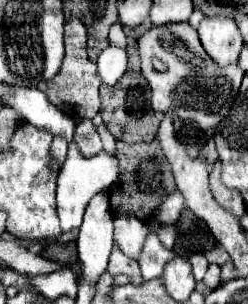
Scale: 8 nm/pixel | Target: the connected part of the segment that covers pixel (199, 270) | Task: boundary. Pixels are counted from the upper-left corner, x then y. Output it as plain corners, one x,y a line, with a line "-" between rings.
195,253
195,255
191,255
191,257
189,257
189,263
193,265
195,281
203,281
203,277
205,277
205,271
207,271
207,267
209,267
209,263
207,263
205,255
201,255
201,253

